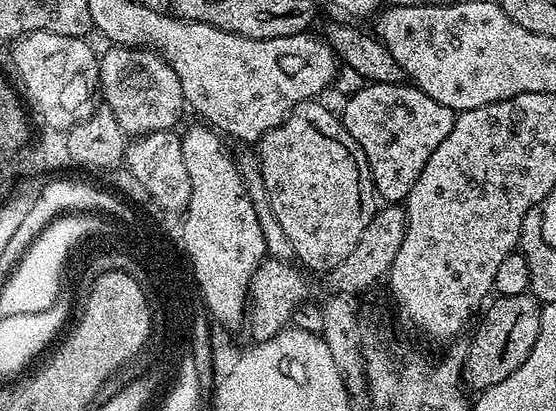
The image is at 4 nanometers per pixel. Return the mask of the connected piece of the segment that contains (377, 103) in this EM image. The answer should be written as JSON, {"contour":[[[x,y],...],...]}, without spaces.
{"contour":[[[406,82],[367,83],[342,102],[343,128],[365,153],[374,190],[379,190],[378,198],[391,205],[402,204],[417,177],[421,177],[425,161],[433,157],[433,149],[449,137],[456,112],[441,105],[441,101],[433,101],[433,97],[429,97],[420,87]]]}

